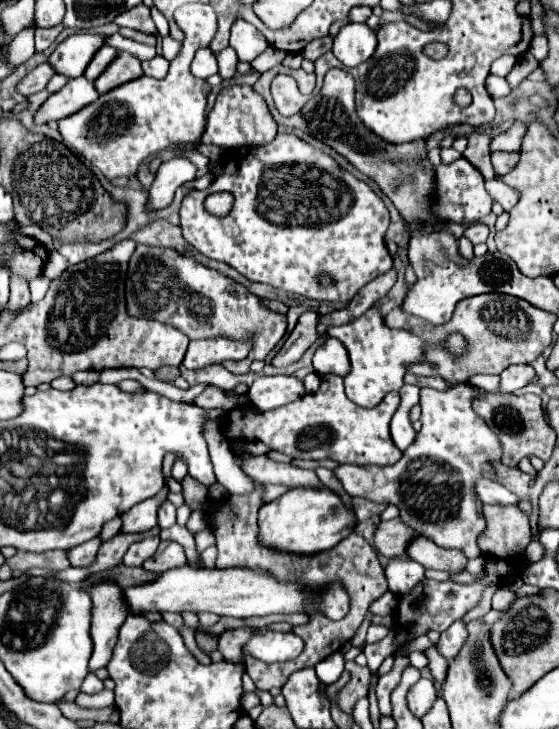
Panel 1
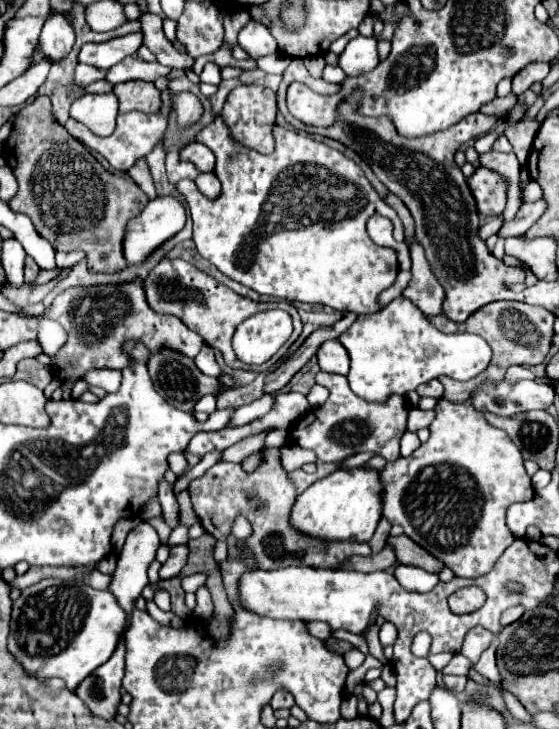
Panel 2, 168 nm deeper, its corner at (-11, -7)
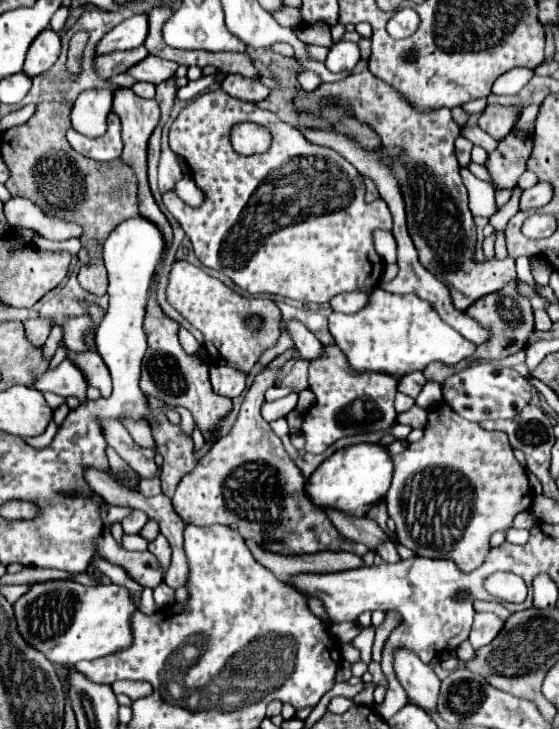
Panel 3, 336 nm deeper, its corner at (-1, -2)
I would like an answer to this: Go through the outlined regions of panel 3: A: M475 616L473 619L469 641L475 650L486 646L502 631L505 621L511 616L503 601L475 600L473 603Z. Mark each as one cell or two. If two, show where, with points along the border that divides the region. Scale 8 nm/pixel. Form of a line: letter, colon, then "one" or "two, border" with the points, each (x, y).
A: two, border (475, 613), (477, 611), (490, 611), (496, 613), (504, 621)

